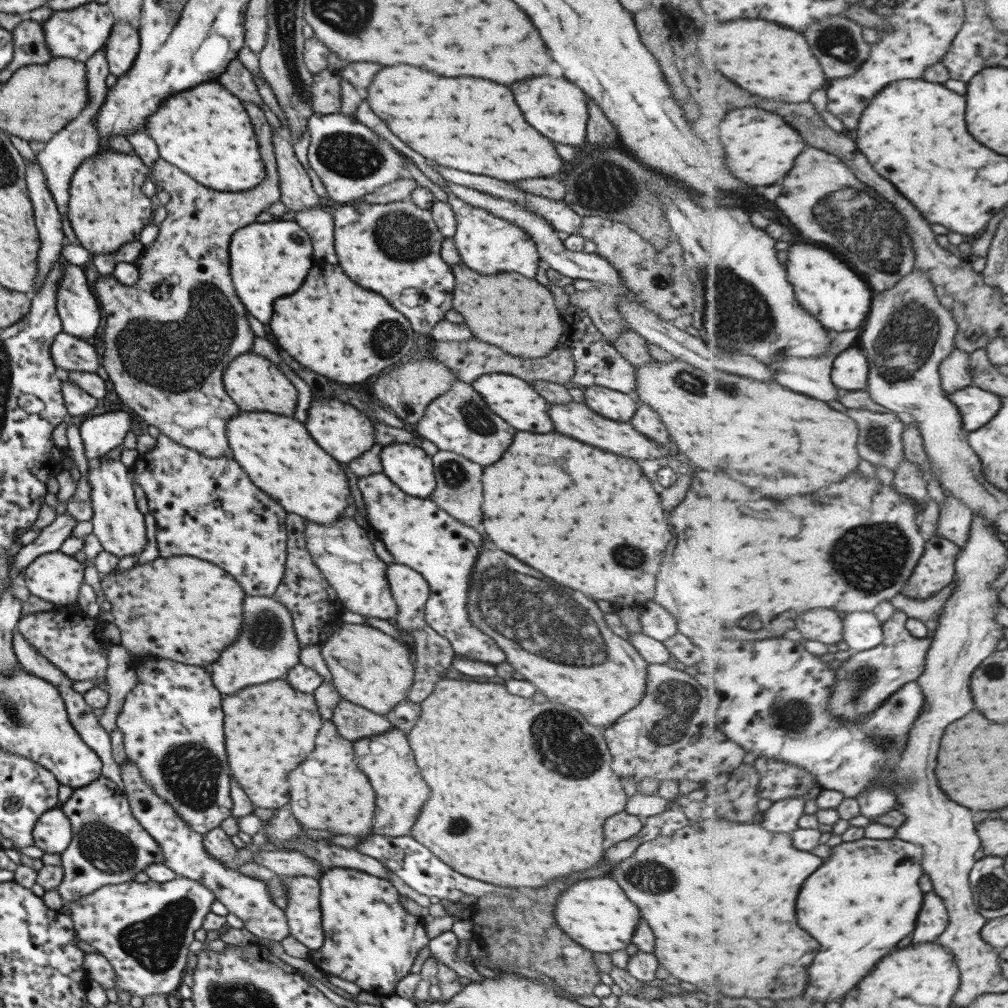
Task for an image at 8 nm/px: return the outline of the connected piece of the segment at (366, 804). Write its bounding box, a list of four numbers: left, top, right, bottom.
[288,720,374,836]

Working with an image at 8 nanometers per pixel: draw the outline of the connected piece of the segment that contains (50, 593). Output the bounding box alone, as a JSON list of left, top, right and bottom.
[23,551,90,606]

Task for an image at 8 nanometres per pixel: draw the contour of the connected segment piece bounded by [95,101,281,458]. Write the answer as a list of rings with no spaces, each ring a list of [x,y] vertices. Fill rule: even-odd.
[[[246,101],[244,106],[258,136],[260,154],[266,168],[264,182],[244,194],[220,192],[194,182],[178,168],[172,168],[172,164],[158,160],[150,170],[150,180],[159,190],[166,190],[171,199],[165,206],[166,219],[159,225],[156,240],[144,247],[143,253],[137,257],[138,280],[128,286],[116,280],[114,275],[108,275],[101,276],[95,284],[98,300],[106,314],[105,350],[101,366],[112,380],[120,400],[141,420],[159,428],[161,434],[210,458],[230,455],[226,422],[238,414],[238,406],[224,392],[222,372],[236,356],[246,354],[254,344],[254,334],[246,319],[247,311],[231,281],[229,244],[239,228],[256,222],[256,217],[271,204],[280,201],[281,197],[272,126],[258,105]]]

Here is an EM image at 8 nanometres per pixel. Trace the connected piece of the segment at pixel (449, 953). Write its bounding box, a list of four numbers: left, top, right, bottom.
[429,931,484,982]

